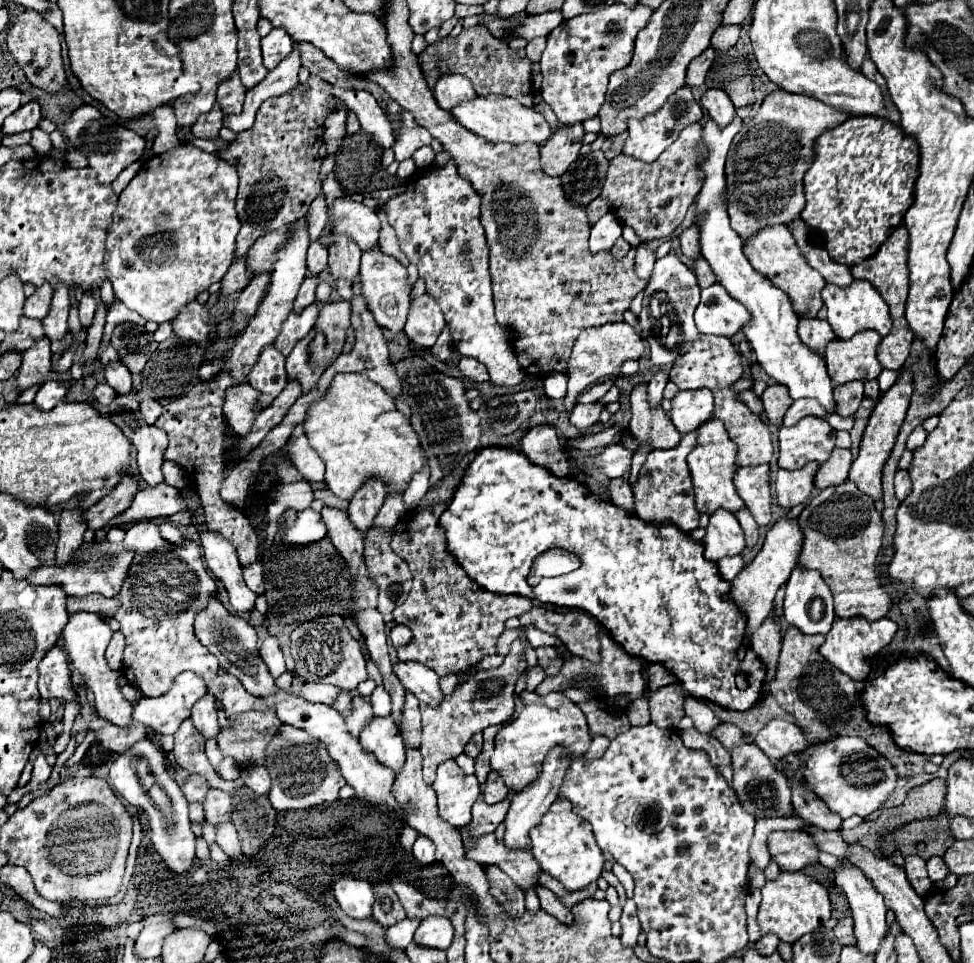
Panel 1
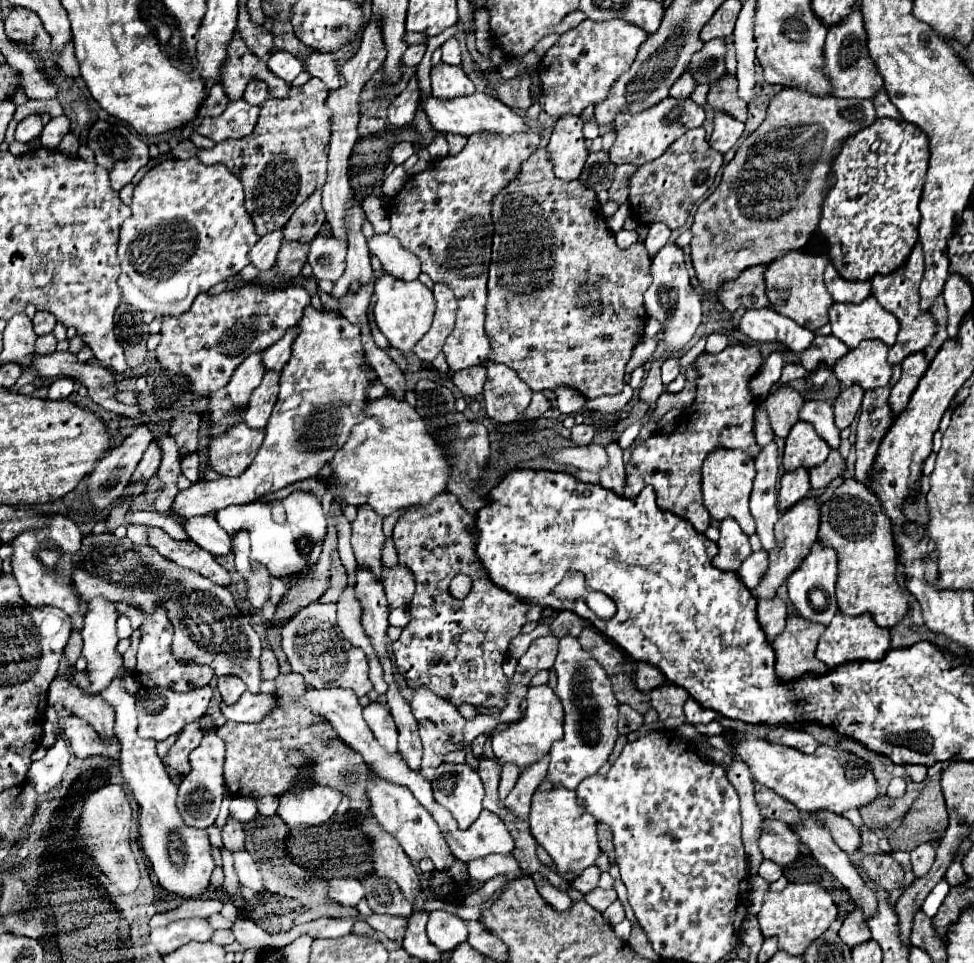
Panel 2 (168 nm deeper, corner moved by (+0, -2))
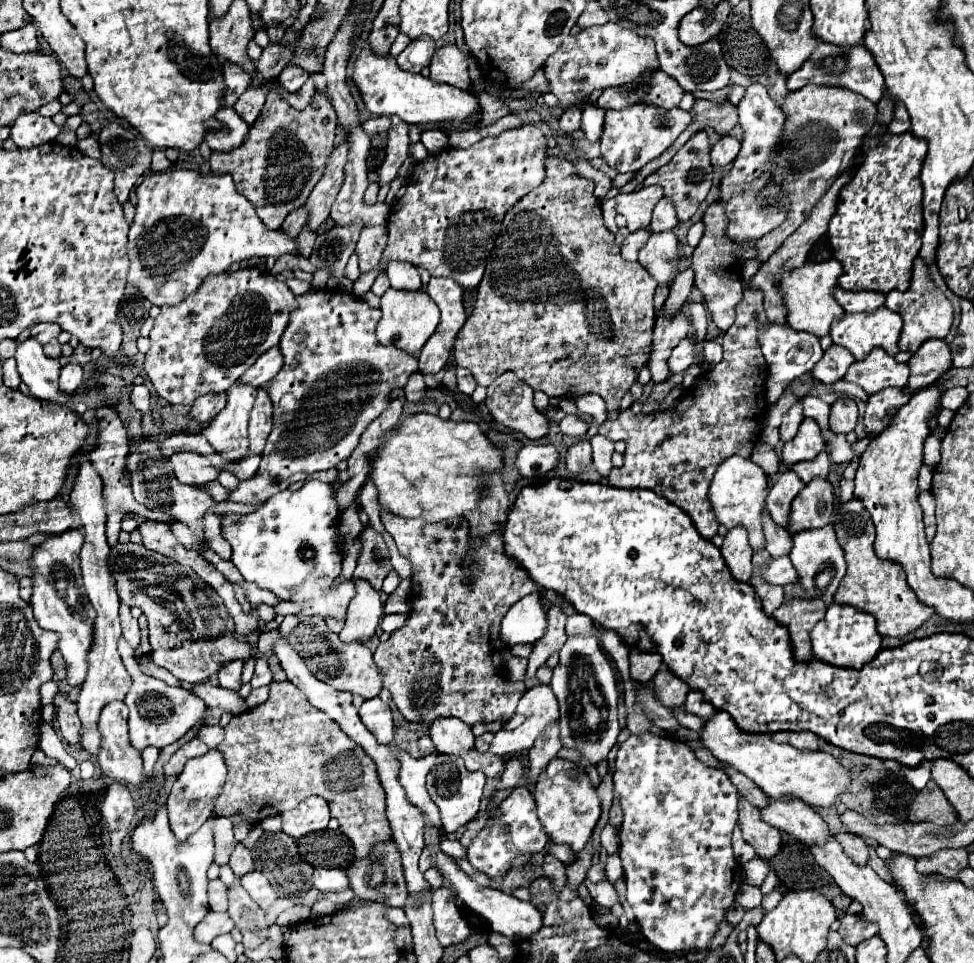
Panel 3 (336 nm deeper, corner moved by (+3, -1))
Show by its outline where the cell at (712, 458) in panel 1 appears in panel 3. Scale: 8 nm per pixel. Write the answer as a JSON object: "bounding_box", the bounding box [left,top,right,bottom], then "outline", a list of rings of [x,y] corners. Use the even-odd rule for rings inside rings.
{"bounding_box":[709,457,769,551],"outline":[[[729,457],[717,467],[717,473],[709,487],[709,501],[713,505],[713,511],[721,525],[727,529],[733,529],[737,525],[743,525],[749,533],[749,545],[753,551],[765,549],[765,537],[761,527],[761,515],[765,509],[765,499],[769,495],[769,479],[763,473],[761,467],[757,467],[753,461],[743,457]]]}

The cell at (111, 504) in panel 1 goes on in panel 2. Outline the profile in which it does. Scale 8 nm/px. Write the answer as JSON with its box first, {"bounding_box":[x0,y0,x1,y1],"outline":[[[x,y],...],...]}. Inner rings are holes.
{"bounding_box":[130,444,160,486],"outline":[[[154,444],[148,446],[148,450],[144,452],[140,464],[136,466],[132,478],[130,478],[130,486],[138,484],[138,482],[148,482],[152,478],[152,474],[156,472],[156,466],[160,462],[160,452],[154,448]]]}

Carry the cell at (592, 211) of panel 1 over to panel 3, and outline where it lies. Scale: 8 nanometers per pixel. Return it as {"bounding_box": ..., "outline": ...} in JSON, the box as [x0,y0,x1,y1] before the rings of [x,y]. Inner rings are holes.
{"bounding_box":[621,99,737,193],"outline":[[[699,99],[699,101],[695,101],[691,113],[693,113],[691,125],[689,125],[689,127],[675,139],[675,143],[673,143],[669,149],[665,149],[653,163],[647,163],[647,165],[639,171],[639,175],[637,175],[629,185],[625,185],[625,187],[621,189],[623,193],[635,191],[635,189],[643,183],[643,179],[645,179],[647,175],[651,175],[653,171],[657,171],[659,167],[663,167],[665,163],[669,163],[671,157],[685,145],[685,141],[689,141],[689,139],[693,137],[693,133],[699,133],[699,131],[703,131],[705,127],[711,127],[711,129],[715,129],[719,135],[729,135],[729,131],[737,125],[737,109],[735,109],[729,101],[725,101],[725,103],[711,103],[711,101]]]}

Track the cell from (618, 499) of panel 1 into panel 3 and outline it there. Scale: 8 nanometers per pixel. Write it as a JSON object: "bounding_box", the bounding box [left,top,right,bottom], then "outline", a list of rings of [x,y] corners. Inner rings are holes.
{"bounding_box":[591,435,613,477],"outline":[[[595,435],[595,437],[591,439],[591,445],[593,445],[593,465],[595,465],[595,469],[597,469],[603,477],[607,477],[609,471],[611,471],[611,467],[613,467],[613,463],[611,463],[613,443],[611,443],[609,439],[601,437],[601,435]]]}

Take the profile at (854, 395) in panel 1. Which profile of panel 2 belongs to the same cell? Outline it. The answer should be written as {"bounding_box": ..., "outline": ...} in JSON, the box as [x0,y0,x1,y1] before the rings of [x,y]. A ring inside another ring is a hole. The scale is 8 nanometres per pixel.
{"bounding_box":[834,386,864,430],"outline":[[[850,386],[840,392],[840,396],[834,402],[834,416],[836,416],[836,426],[842,430],[852,424],[860,404],[862,404],[864,390],[860,386]]]}

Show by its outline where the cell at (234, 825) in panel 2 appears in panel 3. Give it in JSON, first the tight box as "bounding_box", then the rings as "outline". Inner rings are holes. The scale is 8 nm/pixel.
{"bounding_box":[231,843,255,877],"outline":[[[237,843],[237,847],[233,849],[233,855],[231,855],[231,869],[237,877],[243,877],[251,871],[255,871],[255,865],[253,865],[253,859],[251,859],[251,851],[247,847],[243,847],[241,843]]]}

